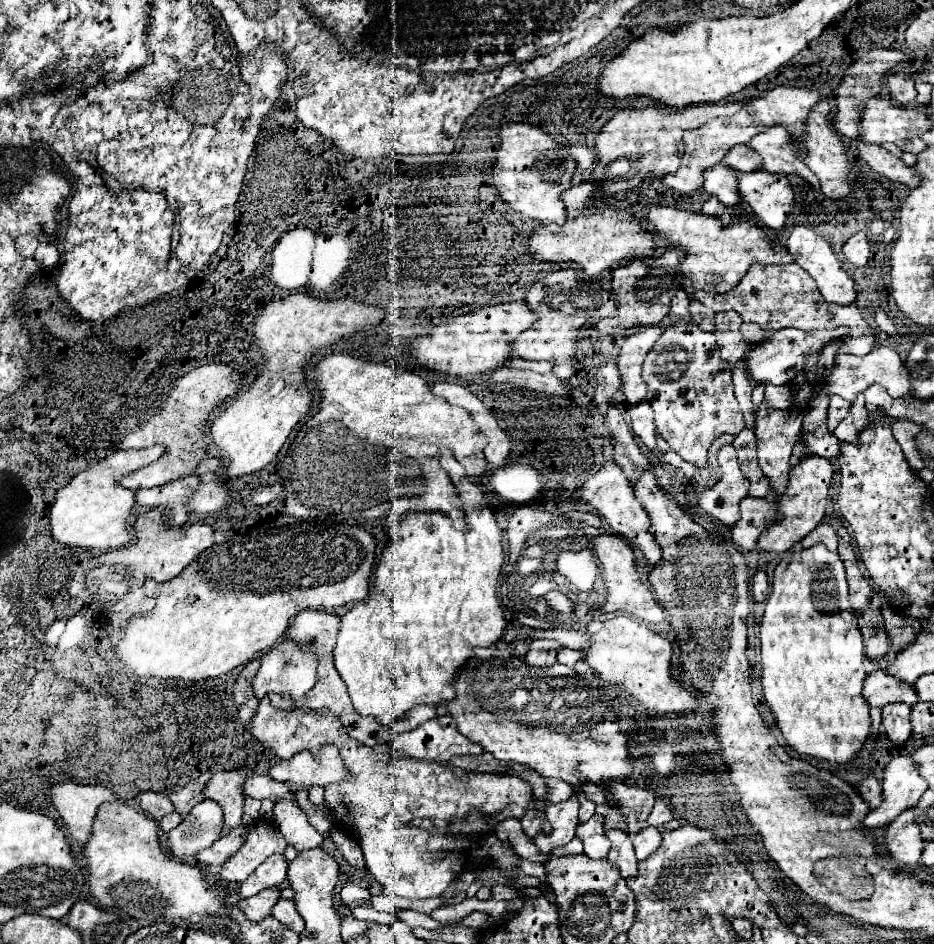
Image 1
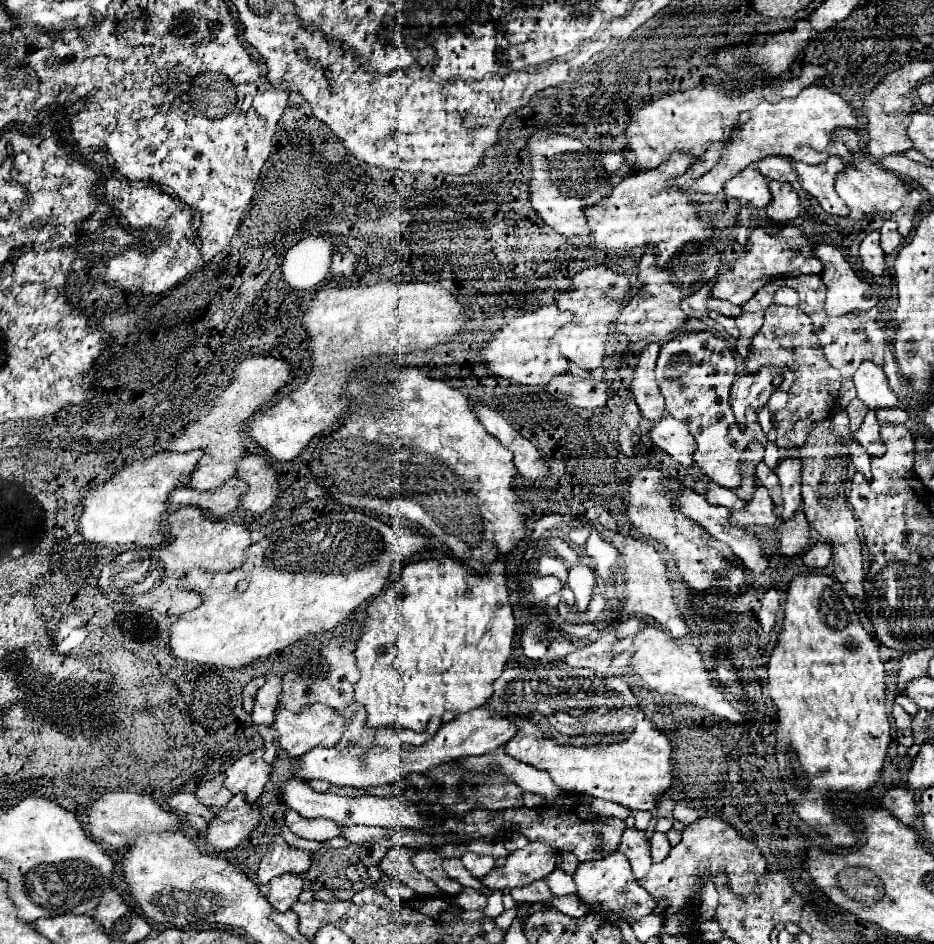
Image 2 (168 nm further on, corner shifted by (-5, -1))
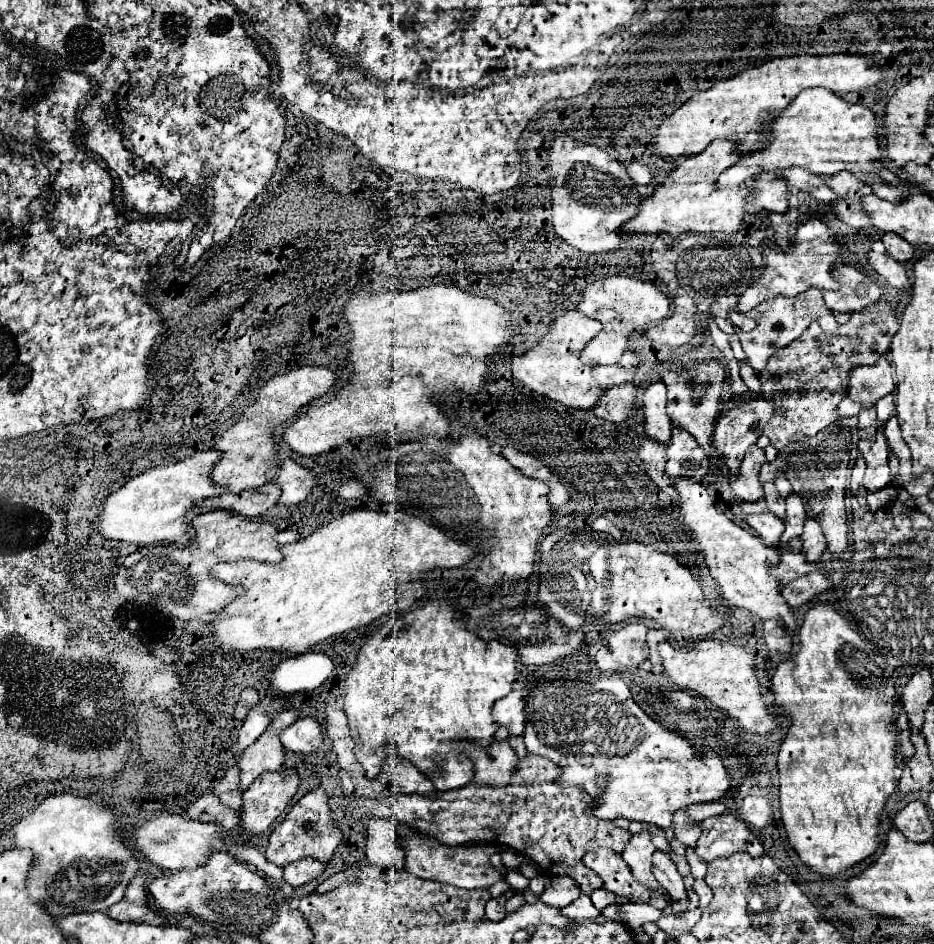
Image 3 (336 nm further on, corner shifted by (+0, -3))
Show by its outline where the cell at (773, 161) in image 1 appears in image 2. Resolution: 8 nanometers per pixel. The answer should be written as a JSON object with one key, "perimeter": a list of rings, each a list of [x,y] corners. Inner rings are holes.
{"perimeter":[[[830,155],[828,161],[820,165],[808,165],[794,159],[788,159],[788,163],[796,171],[802,189],[814,195],[826,213],[848,215],[848,207],[844,205],[844,201],[840,201],[838,193],[834,191],[834,175],[844,167],[840,157]]]}

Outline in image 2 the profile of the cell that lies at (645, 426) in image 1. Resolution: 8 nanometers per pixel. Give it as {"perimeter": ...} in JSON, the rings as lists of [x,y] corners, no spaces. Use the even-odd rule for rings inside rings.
{"perimeter":[[[670,415],[660,417],[660,419],[652,421],[652,429],[648,435],[658,449],[672,455],[678,463],[682,463],[686,467],[690,467],[694,463],[692,449],[696,445],[694,445],[692,435],[688,433],[688,429],[682,421],[676,421]]]}

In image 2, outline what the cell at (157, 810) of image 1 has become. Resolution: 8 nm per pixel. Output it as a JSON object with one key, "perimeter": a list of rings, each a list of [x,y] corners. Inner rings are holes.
{"perimeter":[[[178,793],[178,795],[170,795],[166,799],[168,807],[176,813],[176,815],[202,815],[204,819],[210,819],[214,817],[214,811],[204,807],[194,795],[184,795],[184,793]]]}

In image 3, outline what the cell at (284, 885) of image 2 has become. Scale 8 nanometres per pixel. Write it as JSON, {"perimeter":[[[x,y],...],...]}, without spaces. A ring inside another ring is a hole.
{"perimeter":[[[299,859],[291,865],[285,865],[285,881],[293,887],[305,885],[311,879],[319,877],[325,871],[327,863],[319,861],[319,859]]]}

